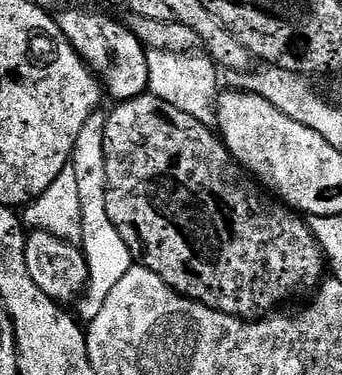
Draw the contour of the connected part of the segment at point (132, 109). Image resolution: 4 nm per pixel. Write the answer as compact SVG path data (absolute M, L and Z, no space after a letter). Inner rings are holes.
M150 92L140 94L138 98L128 102L118 103L114 108L116 110L108 116L107 123L104 124L103 131L101 131L101 137L104 140L106 175L108 177L105 197L109 220L119 229L128 246L138 247L139 242L145 240L145 245L141 247L141 253L143 253L142 265L154 274L159 274L161 280L165 280L165 284L172 286L177 293L185 295L186 298L194 298L196 302L199 302L203 298L209 298L211 292L215 292L215 290L223 292L223 252L225 252L227 238L235 238L233 236L233 214L231 214L231 210L223 210L223 206L227 206L231 199L227 199L226 202L219 202L219 198L221 198L219 190L209 188L209 186L227 186L227 182L235 182L235 178L223 178L223 182L219 182L219 170L227 170L227 162L223 162L223 153L227 150L226 146L216 137L210 125L198 122L193 116L173 108L168 102L155 97ZM135 220L147 220L149 224L141 232L137 232L137 228L133 228Z

